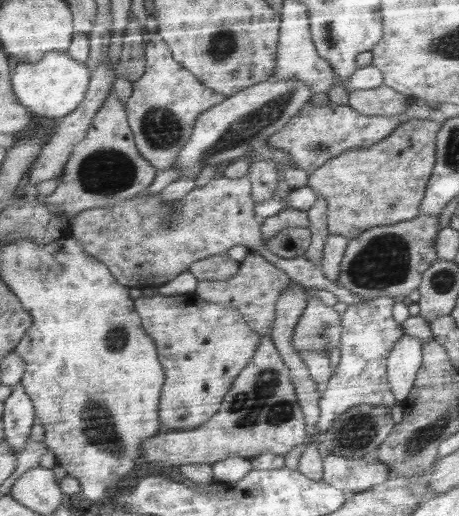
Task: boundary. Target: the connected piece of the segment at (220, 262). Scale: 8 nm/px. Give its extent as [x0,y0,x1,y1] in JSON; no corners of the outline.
[189,252,239,281]

